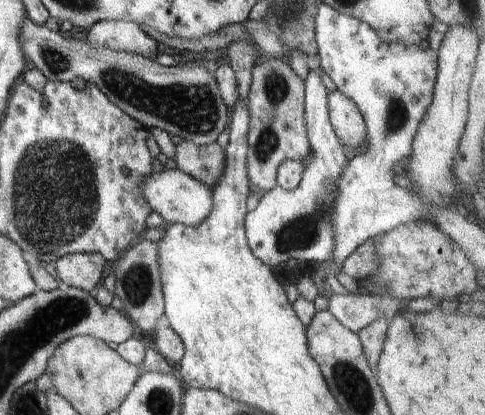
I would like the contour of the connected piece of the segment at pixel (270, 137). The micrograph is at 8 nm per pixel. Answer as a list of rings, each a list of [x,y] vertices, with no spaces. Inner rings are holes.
[[[282,58],[254,64],[248,101],[247,175],[252,184],[268,192],[276,186],[277,170],[284,160],[305,163],[311,156],[306,128],[304,81]]]

